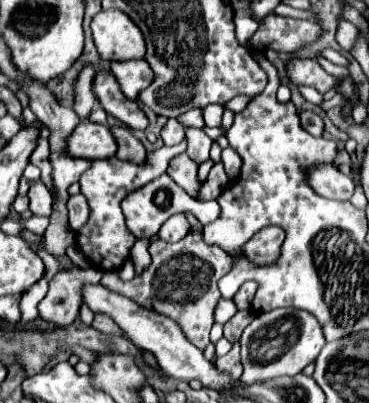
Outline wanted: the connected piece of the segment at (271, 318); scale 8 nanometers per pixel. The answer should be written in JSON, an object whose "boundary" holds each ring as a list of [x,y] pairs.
{"boundary":[[[276,308],[272,312],[256,314],[254,320],[246,326],[240,338],[242,344],[242,382],[252,384],[274,376],[294,376],[302,372],[310,362],[316,360],[320,350],[326,344],[322,326],[312,318],[310,312],[298,308]]]}

